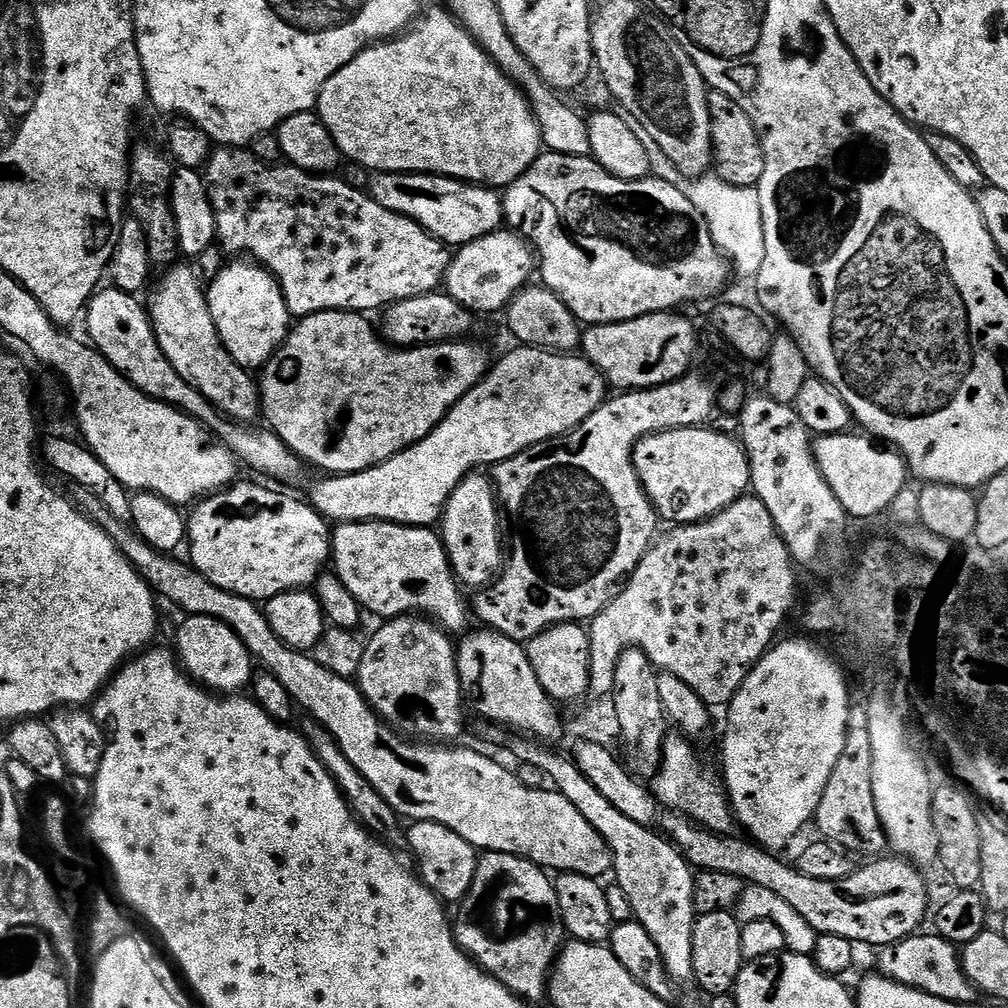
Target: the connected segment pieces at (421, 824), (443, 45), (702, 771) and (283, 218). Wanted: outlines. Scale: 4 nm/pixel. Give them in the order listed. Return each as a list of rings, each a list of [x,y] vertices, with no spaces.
[[[417,820],[407,829],[406,844],[407,847],[412,847],[412,852],[416,855],[415,867],[420,879],[433,894],[445,902],[463,900],[476,873],[478,850],[473,844],[466,842],[466,838],[458,838],[454,830],[429,820]]]
[[[437,6],[427,12],[428,9],[415,21],[414,26],[409,27],[403,34],[391,40],[371,44],[360,51],[353,60],[346,62],[346,66],[342,66],[342,70],[338,70],[338,74],[334,74],[330,82],[322,86],[318,105],[319,118],[333,136],[341,153],[364,168],[373,168],[373,173],[423,172],[430,176],[448,176],[451,180],[462,180],[466,184],[483,184],[484,187],[493,190],[507,189],[508,185],[516,181],[534,163],[542,151],[540,126],[532,113],[532,107],[528,105],[528,99],[524,97],[518,85],[480,49],[480,43],[447,8]]]
[[[672,734],[665,739],[660,771],[651,781],[650,791],[665,809],[687,816],[710,832],[731,833],[734,828],[732,803],[728,801],[723,779],[718,775],[717,769],[715,772],[704,765],[703,758],[692,749],[692,744],[691,739],[680,734]]]
[[[223,146],[217,147],[211,153],[202,175],[205,184],[208,185],[208,197],[216,215],[216,234],[219,247],[229,257],[239,257],[236,255],[241,252],[244,255],[241,257],[251,258],[255,263],[267,268],[276,277],[276,281],[280,283],[284,301],[293,317],[313,316],[315,312],[358,312],[369,314],[368,312],[374,311],[375,308],[383,310],[389,304],[395,304],[397,300],[409,300],[415,296],[424,296],[428,292],[437,291],[445,283],[448,267],[453,258],[449,245],[443,244],[438,238],[434,238],[418,222],[414,222],[394,210],[386,210],[386,206],[378,206],[378,202],[373,200],[367,191],[359,192],[354,185],[347,184],[344,180],[336,180],[335,175],[316,175],[304,172],[289,162],[267,164],[254,155]]]

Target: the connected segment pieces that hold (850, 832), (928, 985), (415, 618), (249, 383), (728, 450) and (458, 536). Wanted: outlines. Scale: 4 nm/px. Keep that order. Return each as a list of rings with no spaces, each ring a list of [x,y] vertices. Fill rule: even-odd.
[[[853,711],[848,717],[846,746],[834,770],[830,770],[830,782],[826,782],[826,790],[822,790],[822,802],[818,802],[814,828],[820,831],[817,833],[823,839],[861,857],[868,856],[864,858],[872,858],[883,853],[880,851],[885,851],[884,827],[874,802],[874,745],[870,742],[867,711]]]
[[[913,934],[907,936],[905,940],[899,940],[896,944],[883,945],[879,949],[879,975],[890,978],[899,984],[916,988],[934,998],[949,1000],[957,1006],[974,1003],[978,999],[978,993],[964,972],[964,963],[960,961],[957,945],[951,944],[948,940],[935,934],[920,935]]]
[[[409,614],[406,616],[393,616],[385,619],[384,624],[372,637],[367,637],[364,645],[364,653],[362,654],[362,666],[358,666],[358,674],[354,678],[354,683],[360,692],[366,698],[368,705],[374,709],[376,715],[388,725],[389,728],[403,734],[408,738],[415,738],[420,742],[456,742],[460,735],[464,732],[464,708],[466,712],[466,693],[460,687],[460,679],[458,678],[458,666],[456,665],[456,649],[453,637],[445,632],[439,624],[425,618],[420,614]]]
[[[177,262],[171,265],[163,275],[165,276],[157,282],[152,297],[146,300],[148,318],[152,321],[152,329],[156,335],[158,346],[162,346],[162,354],[166,354],[170,366],[174,366],[174,370],[178,370],[178,374],[182,374],[182,378],[186,378],[186,382],[190,382],[190,386],[198,389],[229,420],[237,422],[259,421],[262,409],[257,377],[249,369],[234,362],[234,358],[225,350],[224,343],[220,341],[220,335],[214,326],[214,318],[210,314],[201,273],[195,267],[192,269],[188,264]]]
[[[706,426],[668,428],[665,432],[644,436],[636,443],[634,459],[640,484],[656,508],[659,519],[669,520],[669,525],[699,524],[701,520],[708,520],[740,499],[751,487],[749,460],[743,445],[733,437],[710,429]]]
[[[473,474],[466,477],[465,480],[462,481],[462,483],[454,490],[454,494],[450,494],[450,498],[446,503],[444,503],[444,515],[438,524],[438,532],[443,539],[444,549],[448,552],[448,561],[452,563],[452,573],[465,589],[472,588],[471,590],[483,590],[487,588],[489,584],[493,583],[493,581],[497,579],[498,573],[502,568],[502,552],[500,556],[500,520],[502,524],[502,512],[498,507],[498,497],[496,495],[496,489],[493,481],[489,479],[487,475],[484,475],[485,477],[480,475],[484,474]]]

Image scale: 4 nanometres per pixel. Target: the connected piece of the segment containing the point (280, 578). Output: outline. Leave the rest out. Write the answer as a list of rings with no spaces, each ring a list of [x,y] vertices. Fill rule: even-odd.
[[[233,483],[222,492],[217,492],[197,503],[191,509],[190,515],[187,517],[188,535],[186,537],[186,552],[189,552],[190,563],[197,572],[207,578],[210,582],[214,582],[214,586],[218,586],[227,592],[233,592],[239,596],[246,597],[247,600],[255,600],[257,602],[266,602],[272,596],[277,596],[283,592],[294,592],[297,590],[307,589],[309,586],[315,585],[318,577],[329,567],[330,557],[332,555],[332,538],[330,535],[329,521],[325,520],[311,503],[299,500],[296,496],[287,496],[284,492],[275,492],[272,488],[263,488],[260,484],[240,484]]]

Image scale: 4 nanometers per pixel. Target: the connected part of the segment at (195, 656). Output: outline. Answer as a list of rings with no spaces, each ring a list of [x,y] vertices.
[[[187,615],[184,620],[174,643],[181,668],[201,687],[218,694],[233,695],[247,689],[254,675],[254,661],[236,632],[208,615]]]

